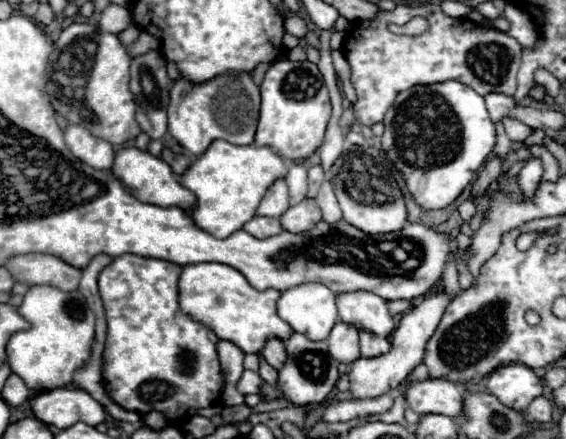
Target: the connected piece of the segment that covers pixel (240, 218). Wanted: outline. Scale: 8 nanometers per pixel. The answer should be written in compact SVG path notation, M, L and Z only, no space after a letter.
M216 139L182 175L182 185L188 187L196 197L198 205L192 209L192 219L196 225L218 239L226 239L234 231L242 229L248 219L256 215L256 207L264 197L264 191L280 179L286 177L288 163L284 157L276 155L270 147L254 145L232 145L228 141Z

